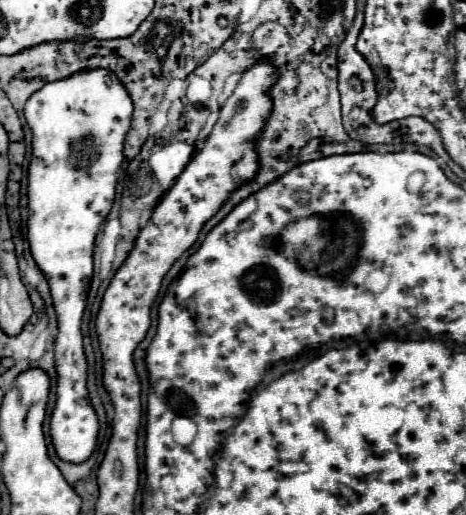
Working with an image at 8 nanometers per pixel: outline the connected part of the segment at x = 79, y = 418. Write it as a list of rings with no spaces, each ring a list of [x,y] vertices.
[[[83,70],[73,78],[49,82],[25,104],[25,120],[33,132],[33,152],[29,162],[27,186],[27,240],[33,260],[41,268],[53,298],[59,334],[55,340],[55,368],[57,368],[57,404],[49,422],[49,436],[61,460],[71,464],[85,462],[95,450],[99,422],[87,394],[87,360],[81,338],[81,318],[87,304],[87,290],[93,276],[93,244],[99,224],[107,218],[117,186],[117,170],[123,162],[123,138],[129,130],[133,104],[115,74],[107,70]]]

